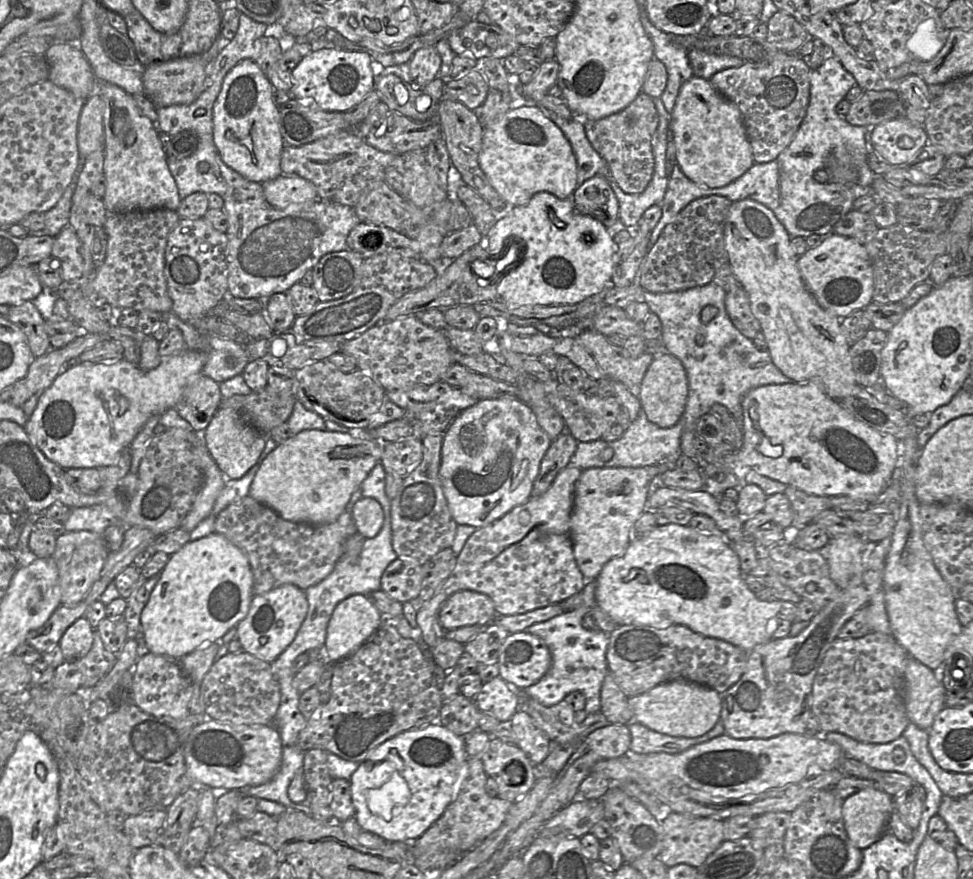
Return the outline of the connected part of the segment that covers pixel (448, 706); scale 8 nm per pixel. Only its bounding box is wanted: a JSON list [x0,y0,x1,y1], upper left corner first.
[437,693,478,737]

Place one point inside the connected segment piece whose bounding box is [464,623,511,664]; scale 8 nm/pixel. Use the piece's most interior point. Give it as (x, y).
(484, 648)

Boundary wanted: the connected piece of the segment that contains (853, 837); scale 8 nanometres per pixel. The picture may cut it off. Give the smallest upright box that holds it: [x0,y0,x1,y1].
[843,788,894,850]

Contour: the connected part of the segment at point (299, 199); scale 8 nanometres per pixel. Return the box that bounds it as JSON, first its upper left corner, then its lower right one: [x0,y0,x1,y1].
[262,174,318,209]

